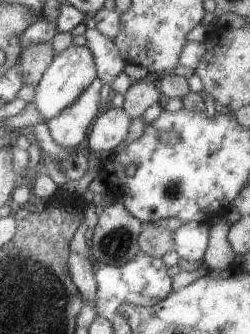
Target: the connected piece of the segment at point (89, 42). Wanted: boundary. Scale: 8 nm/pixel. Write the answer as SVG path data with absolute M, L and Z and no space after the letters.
M86 29L81 36L86 41L85 46L91 51L95 63L95 77L100 78L102 83L112 83L126 64L116 46L95 29Z

